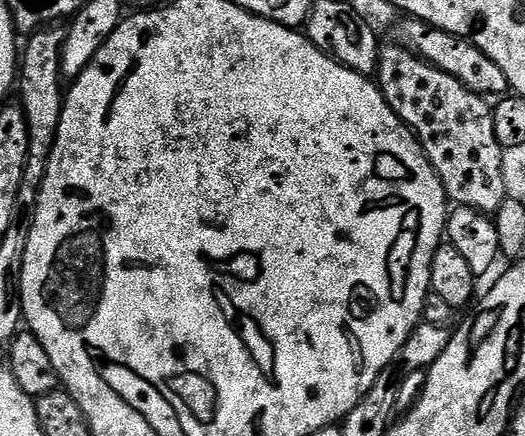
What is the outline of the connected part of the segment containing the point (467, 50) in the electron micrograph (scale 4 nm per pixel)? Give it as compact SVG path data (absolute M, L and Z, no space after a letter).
M405 16L403 20L404 22L396 29L395 40L418 54L423 61L428 61L434 67L446 71L446 75L454 75L454 79L458 79L458 83L462 83L475 93L507 94L509 92L508 80L505 73L499 69L498 63L494 63L494 59L482 55L482 51L478 51L478 47L474 47L474 43L470 43L458 35L450 35L441 29L433 29L417 17Z

